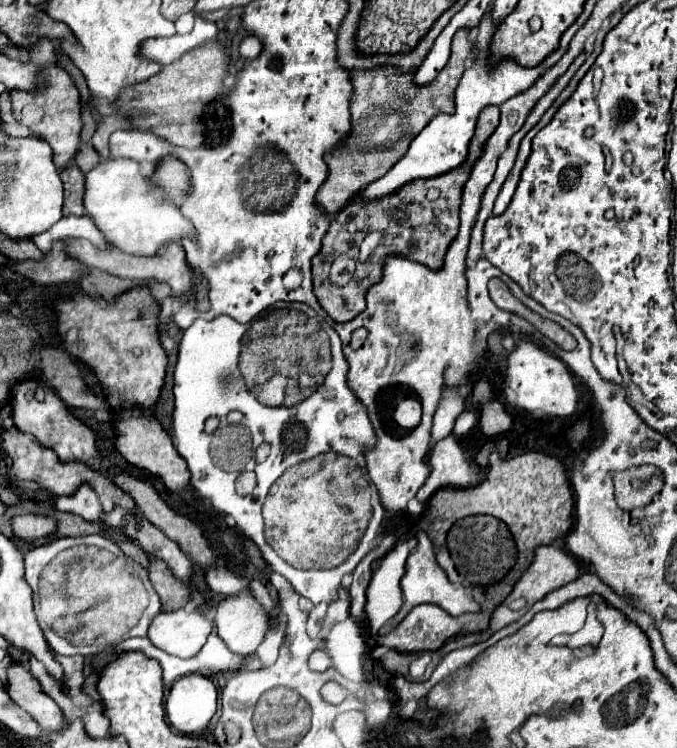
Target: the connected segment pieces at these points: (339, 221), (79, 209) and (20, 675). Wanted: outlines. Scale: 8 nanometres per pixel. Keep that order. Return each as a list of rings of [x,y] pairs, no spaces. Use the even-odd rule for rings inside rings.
[[[486,107],[480,117],[478,117],[478,125],[476,125],[476,133],[470,139],[470,151],[468,151],[468,159],[456,167],[456,171],[450,171],[448,175],[440,175],[434,179],[418,179],[412,181],[408,185],[404,185],[398,193],[366,203],[366,201],[358,201],[354,199],[352,203],[348,203],[344,207],[344,211],[340,211],[332,221],[330,227],[322,239],[322,249],[320,253],[312,259],[312,283],[314,283],[314,295],[318,297],[322,309],[328,313],[328,317],[336,323],[346,323],[352,321],[358,313],[364,311],[366,307],[366,291],[378,283],[382,279],[380,275],[380,261],[384,261],[384,257],[388,255],[400,255],[400,257],[408,257],[412,261],[418,261],[430,269],[440,269],[444,265],[444,255],[450,247],[450,243],[454,241],[454,237],[458,235],[458,211],[460,211],[460,197],[462,197],[462,189],[470,177],[470,171],[474,167],[474,163],[482,157],[482,149],[488,141],[488,137],[496,131],[500,123],[500,109],[498,107]],[[372,231],[382,231],[382,241],[378,243],[378,247],[372,251],[372,255],[368,257],[366,263],[358,261],[358,249],[362,239],[372,233]],[[346,253],[348,257],[352,257],[356,261],[356,273],[350,285],[342,287],[340,295],[330,295],[330,265],[332,261]]]
[[[72,163],[60,171],[60,179],[64,183],[64,215],[84,215],[84,173]]]
[[[12,661],[12,667],[8,669],[8,693],[38,721],[42,729],[62,727],[64,717],[60,707],[42,691],[34,673],[26,667],[18,667],[16,661]]]

